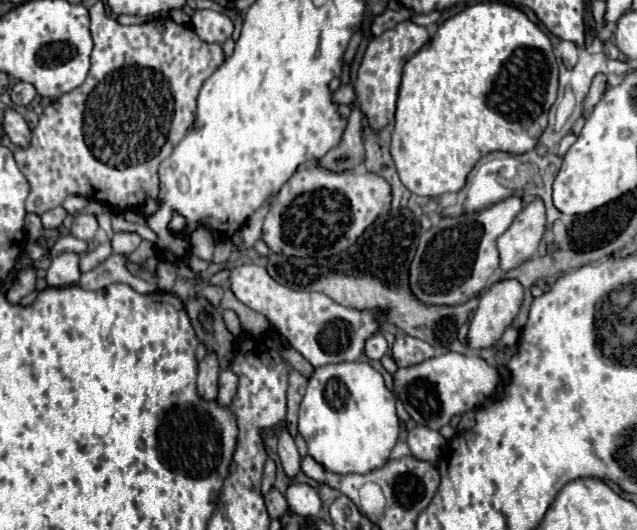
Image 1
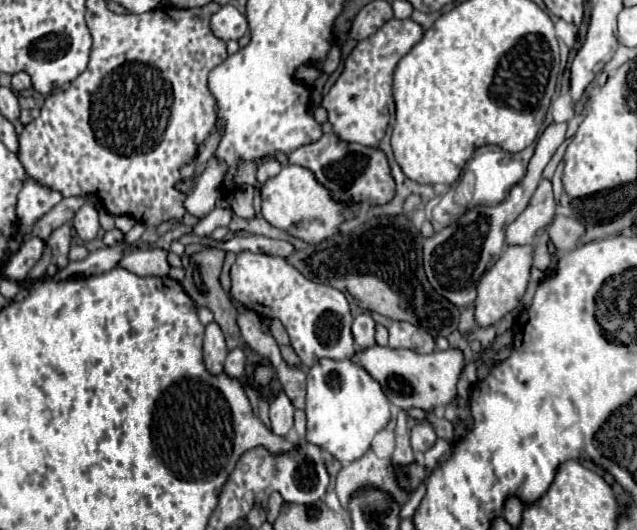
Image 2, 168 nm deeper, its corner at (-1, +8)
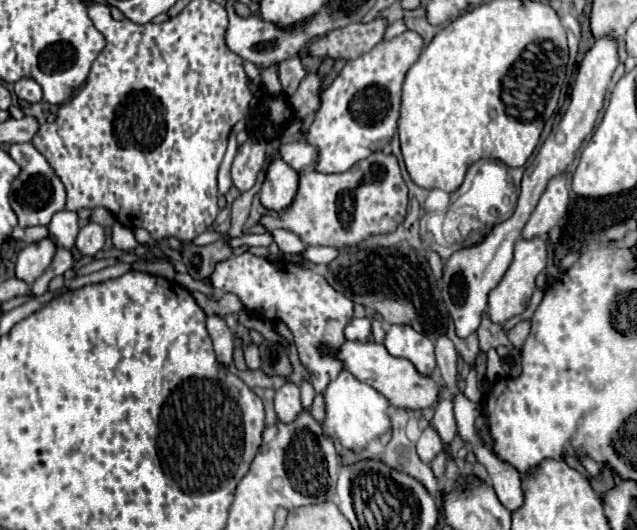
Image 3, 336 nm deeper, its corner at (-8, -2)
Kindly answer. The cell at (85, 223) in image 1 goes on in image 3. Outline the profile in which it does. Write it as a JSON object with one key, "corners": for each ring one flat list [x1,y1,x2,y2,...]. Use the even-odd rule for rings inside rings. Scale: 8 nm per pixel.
{"corners":[[88,222,84,228,80,228,78,238,76,238,76,248,80,250,80,254,86,256,94,256,98,250,102,250,106,242,106,234,104,228,96,222]]}

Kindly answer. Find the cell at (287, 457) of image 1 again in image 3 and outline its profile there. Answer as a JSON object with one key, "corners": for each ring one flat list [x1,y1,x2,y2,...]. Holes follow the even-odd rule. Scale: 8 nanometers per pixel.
{"corners":[[286,382,280,390,276,390,274,410,276,410,278,420,284,422,284,424,296,420,296,416,302,412,302,406,300,406,300,390,298,390,296,384]]}

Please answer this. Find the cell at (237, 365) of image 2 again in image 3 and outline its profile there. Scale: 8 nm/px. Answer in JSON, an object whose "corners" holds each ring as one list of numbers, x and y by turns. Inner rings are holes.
{"corners":[[252,344,244,350,244,358,246,358,246,366,248,370,258,370,260,368,260,352,258,352,258,346]]}

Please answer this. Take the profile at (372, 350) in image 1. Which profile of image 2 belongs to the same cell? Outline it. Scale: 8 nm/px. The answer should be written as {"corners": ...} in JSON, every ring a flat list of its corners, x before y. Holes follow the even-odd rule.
{"corners":[[361,312,353,318,351,324,353,340,359,348,369,348,369,344,375,344,375,320,369,312]]}

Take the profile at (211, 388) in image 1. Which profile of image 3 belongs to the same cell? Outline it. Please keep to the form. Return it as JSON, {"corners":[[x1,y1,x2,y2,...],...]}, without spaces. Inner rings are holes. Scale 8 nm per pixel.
{"corners":[[210,316,206,320,206,324,208,324,208,334,214,342,216,360,222,366,230,366,232,364,232,348,234,348,234,336,232,336,230,328,226,326,224,318,220,318,220,316]]}

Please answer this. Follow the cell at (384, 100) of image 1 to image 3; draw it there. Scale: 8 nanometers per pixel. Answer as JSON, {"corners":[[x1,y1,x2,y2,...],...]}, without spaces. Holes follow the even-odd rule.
{"corners":[[406,30,404,34,392,40,382,40,368,54,348,60,342,72,338,74,338,78,320,94,322,104,308,130,308,142,320,148,320,162,318,162,320,172,328,172,328,174,344,172,350,166,354,166,358,160,368,158,368,154,376,150,384,150,384,146,392,140,392,136,396,134,396,122,400,116,402,82,404,82,408,68,418,60,422,44,424,44,422,36,412,30]]}

